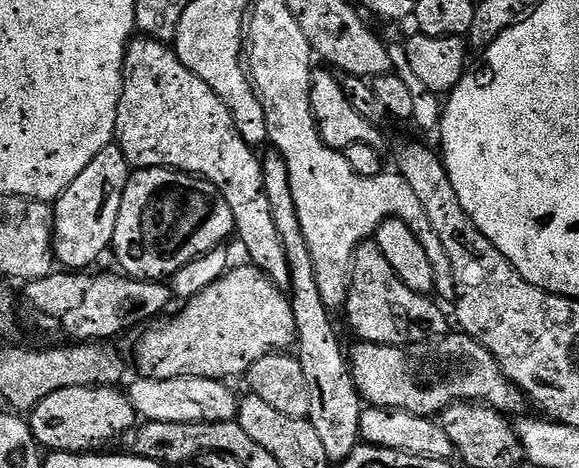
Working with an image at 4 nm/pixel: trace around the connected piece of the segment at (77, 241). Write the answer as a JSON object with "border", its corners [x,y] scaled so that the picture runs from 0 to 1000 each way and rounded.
{"border":[[[199,308],[176,316],[149,359],[135,374],[135,385],[107,410],[107,419],[97,425],[93,447],[97,451],[97,479],[100,485],[100,560],[105,571],[124,581],[145,581],[159,568],[181,541],[188,541],[193,506],[197,504],[197,479],[204,479],[204,444],[211,444],[211,410],[218,410],[218,393],[225,357],[211,316]]]}

